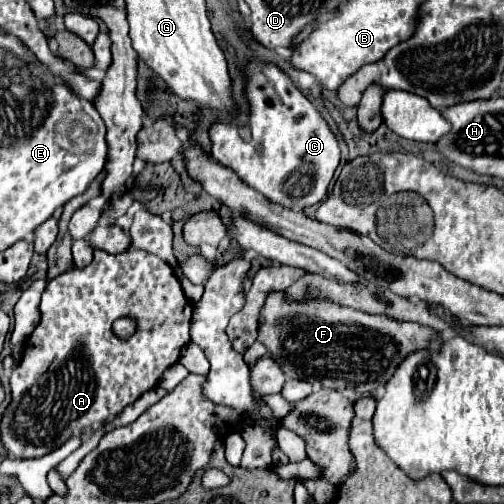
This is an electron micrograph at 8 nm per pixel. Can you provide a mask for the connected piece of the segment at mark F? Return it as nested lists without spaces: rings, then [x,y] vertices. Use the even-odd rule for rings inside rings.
[[[266,266],[260,268],[252,280],[252,288],[248,290],[246,306],[240,314],[260,312],[266,320],[258,328],[258,340],[244,352],[244,362],[252,368],[256,360],[270,356],[280,364],[280,368],[290,378],[322,382],[322,380],[340,380],[348,386],[360,386],[366,382],[376,382],[376,386],[384,384],[392,378],[400,360],[404,360],[410,352],[422,348],[440,348],[442,338],[432,328],[424,328],[412,322],[398,322],[384,316],[370,316],[364,312],[356,312],[350,308],[328,308],[320,310],[320,302],[312,300],[312,304],[302,302],[284,302],[284,290],[296,282],[304,270],[292,266]]]

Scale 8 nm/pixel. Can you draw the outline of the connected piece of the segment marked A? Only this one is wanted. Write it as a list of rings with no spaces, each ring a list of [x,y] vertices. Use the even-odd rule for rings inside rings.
[[[94,248],[94,260],[88,266],[68,270],[48,282],[40,312],[40,324],[26,344],[24,358],[12,370],[12,402],[2,418],[2,442],[14,458],[40,458],[80,430],[118,416],[122,408],[158,386],[162,372],[178,362],[182,346],[190,342],[192,302],[184,296],[174,270],[158,256],[140,250],[108,254]],[[120,316],[138,320],[138,330],[130,340],[120,340],[112,332],[112,322]]]

